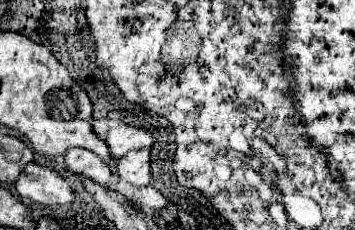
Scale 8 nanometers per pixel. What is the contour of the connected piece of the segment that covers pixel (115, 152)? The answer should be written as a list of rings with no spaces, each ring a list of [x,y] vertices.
[[[113,119],[93,121],[93,133],[107,143],[113,159],[123,157],[131,149],[145,149],[153,145],[153,137],[147,131]]]

